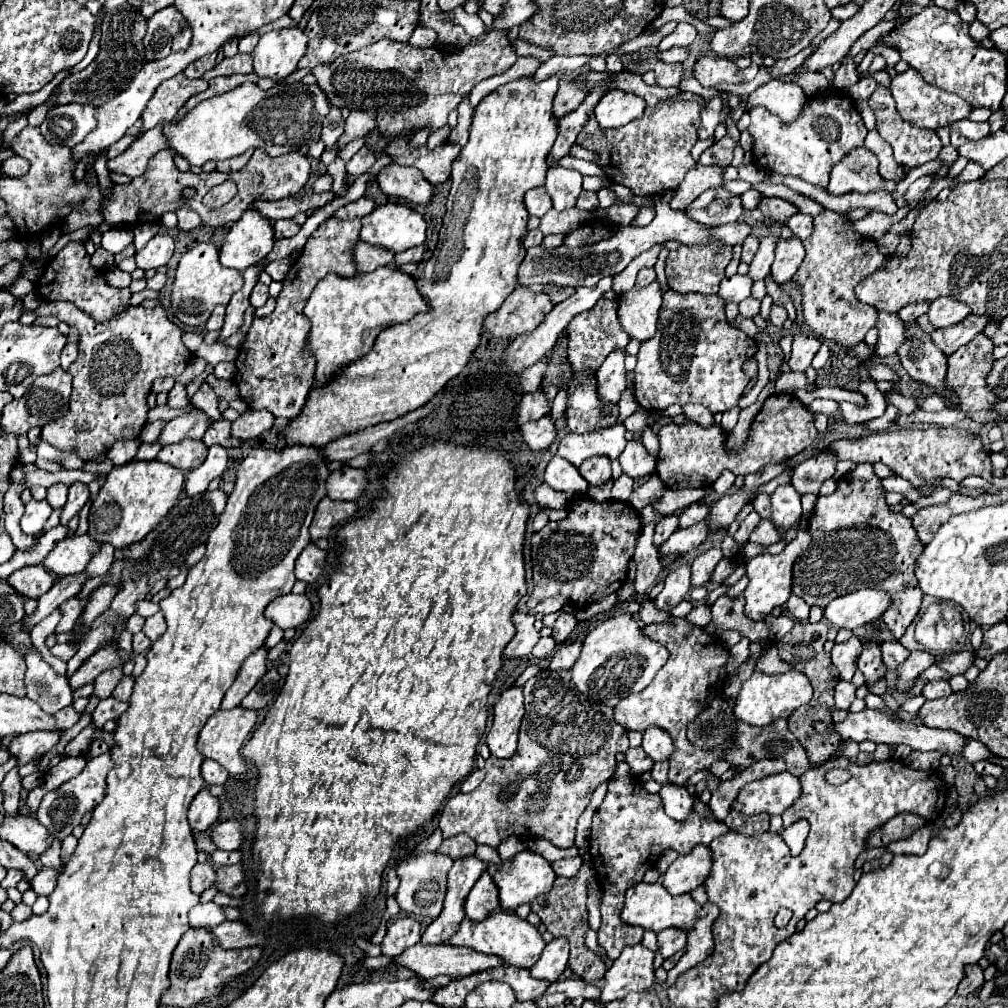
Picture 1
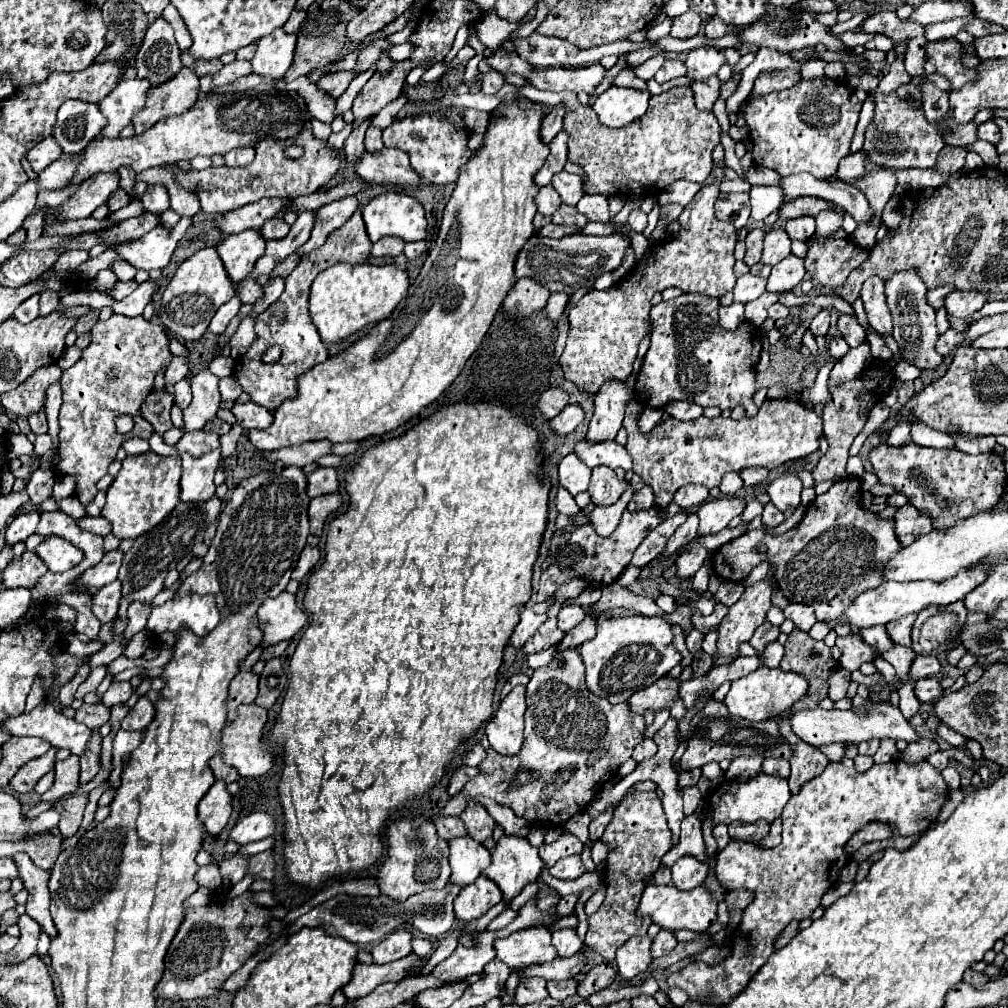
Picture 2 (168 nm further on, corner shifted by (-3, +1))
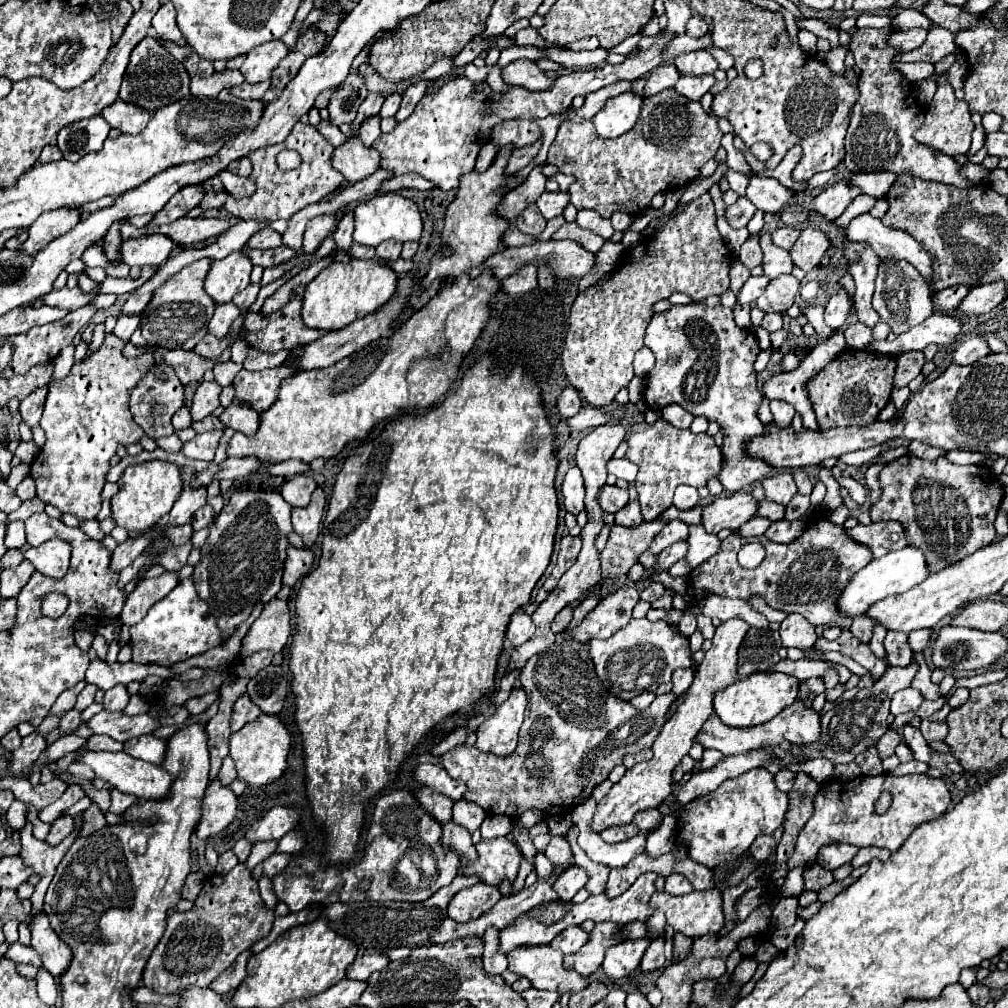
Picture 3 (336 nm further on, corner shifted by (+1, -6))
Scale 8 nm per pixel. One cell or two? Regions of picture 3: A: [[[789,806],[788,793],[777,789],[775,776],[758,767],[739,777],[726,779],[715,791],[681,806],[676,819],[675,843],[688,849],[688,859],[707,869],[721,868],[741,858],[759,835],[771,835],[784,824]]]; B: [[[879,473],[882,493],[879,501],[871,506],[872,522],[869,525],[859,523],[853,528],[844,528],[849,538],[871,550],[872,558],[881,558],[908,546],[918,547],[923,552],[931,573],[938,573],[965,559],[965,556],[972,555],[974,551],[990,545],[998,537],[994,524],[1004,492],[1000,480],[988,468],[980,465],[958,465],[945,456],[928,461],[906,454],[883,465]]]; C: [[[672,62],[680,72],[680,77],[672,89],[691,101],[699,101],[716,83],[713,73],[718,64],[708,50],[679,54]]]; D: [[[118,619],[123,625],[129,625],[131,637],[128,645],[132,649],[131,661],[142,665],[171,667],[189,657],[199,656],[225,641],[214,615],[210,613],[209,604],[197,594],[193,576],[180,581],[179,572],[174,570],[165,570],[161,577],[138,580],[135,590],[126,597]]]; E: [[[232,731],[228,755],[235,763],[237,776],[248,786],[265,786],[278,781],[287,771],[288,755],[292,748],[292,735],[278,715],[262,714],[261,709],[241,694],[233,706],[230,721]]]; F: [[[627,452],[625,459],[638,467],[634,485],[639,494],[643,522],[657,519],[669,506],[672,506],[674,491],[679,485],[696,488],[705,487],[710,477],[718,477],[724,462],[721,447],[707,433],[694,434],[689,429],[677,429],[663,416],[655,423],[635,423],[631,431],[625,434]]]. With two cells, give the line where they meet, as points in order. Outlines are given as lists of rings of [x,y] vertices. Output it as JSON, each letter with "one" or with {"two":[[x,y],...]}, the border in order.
{"A":"one","B":{"two":[[872,522],[876,520],[896,520],[903,528],[908,545]]},"C":{"two":[[680,74],[696,75],[712,75]]},"D":{"two":[[179,580],[163,598],[160,598],[148,609],[138,622],[129,626]]},"E":{"two":[[262,714],[247,722],[232,733]]},"F":"one"}

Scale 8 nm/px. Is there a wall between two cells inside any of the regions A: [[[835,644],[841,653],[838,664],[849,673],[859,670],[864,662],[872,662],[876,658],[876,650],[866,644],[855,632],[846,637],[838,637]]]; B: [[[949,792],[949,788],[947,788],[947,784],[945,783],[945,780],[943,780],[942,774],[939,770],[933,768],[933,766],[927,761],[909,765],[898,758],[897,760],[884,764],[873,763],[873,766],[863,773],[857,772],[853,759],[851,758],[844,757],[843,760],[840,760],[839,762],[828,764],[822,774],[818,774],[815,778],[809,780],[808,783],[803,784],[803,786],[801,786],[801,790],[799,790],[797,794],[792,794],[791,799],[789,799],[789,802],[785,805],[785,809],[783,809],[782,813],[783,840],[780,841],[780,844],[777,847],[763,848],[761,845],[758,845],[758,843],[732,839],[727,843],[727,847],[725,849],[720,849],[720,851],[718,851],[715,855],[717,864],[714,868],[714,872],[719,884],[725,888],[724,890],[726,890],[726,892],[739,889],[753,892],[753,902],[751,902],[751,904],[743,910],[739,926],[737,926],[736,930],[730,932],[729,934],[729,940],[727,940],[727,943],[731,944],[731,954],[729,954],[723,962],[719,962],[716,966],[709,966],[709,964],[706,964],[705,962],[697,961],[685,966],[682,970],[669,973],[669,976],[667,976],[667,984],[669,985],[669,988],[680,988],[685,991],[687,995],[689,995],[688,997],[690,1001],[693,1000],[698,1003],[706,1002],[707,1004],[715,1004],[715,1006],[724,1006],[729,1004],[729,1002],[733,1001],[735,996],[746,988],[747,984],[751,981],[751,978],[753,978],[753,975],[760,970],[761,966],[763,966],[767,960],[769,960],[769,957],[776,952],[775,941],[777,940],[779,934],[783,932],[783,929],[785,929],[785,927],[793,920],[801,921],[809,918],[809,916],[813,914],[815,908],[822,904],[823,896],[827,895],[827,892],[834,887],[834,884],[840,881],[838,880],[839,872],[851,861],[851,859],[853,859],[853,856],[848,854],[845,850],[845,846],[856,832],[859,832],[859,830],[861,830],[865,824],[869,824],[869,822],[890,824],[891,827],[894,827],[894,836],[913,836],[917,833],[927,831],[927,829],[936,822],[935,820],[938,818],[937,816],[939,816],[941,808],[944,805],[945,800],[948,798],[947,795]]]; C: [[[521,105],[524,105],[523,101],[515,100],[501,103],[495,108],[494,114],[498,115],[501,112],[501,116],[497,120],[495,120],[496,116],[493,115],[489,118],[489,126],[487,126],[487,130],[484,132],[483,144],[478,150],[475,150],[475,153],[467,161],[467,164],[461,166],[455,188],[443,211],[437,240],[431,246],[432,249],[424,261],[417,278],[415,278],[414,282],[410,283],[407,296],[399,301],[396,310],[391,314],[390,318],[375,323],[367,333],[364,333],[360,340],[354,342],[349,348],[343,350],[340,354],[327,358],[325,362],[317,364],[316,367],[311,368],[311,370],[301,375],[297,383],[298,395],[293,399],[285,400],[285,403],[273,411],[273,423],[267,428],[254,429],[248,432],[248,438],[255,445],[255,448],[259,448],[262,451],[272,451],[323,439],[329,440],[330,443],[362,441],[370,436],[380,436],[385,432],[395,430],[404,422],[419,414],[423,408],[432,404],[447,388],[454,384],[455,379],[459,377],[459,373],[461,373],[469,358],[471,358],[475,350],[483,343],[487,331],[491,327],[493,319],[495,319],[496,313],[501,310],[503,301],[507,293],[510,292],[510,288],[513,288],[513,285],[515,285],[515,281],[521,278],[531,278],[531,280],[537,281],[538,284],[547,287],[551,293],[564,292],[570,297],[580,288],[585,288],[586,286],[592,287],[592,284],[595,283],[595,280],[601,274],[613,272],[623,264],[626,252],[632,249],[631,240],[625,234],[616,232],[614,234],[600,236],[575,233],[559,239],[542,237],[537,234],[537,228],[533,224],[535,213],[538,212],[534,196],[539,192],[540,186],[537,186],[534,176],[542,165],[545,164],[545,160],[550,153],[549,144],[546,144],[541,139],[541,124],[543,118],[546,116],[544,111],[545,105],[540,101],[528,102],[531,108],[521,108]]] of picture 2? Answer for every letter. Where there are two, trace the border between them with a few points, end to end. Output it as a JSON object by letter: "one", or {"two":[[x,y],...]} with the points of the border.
{"A":"one","B":"one","C":{"two":[[536,234],[533,234],[524,243],[516,255],[513,274],[518,278]]}}

